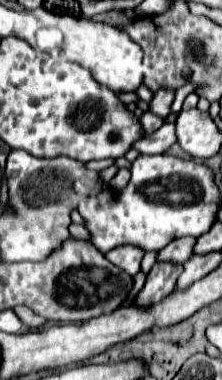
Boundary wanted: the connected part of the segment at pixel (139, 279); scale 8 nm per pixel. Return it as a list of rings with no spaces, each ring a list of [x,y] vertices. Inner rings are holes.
[[[139,272],[136,276],[133,277],[133,286],[129,292],[128,298],[122,304],[123,306],[128,306],[131,303],[131,300],[139,293],[143,288],[146,280],[146,275],[142,272]]]

